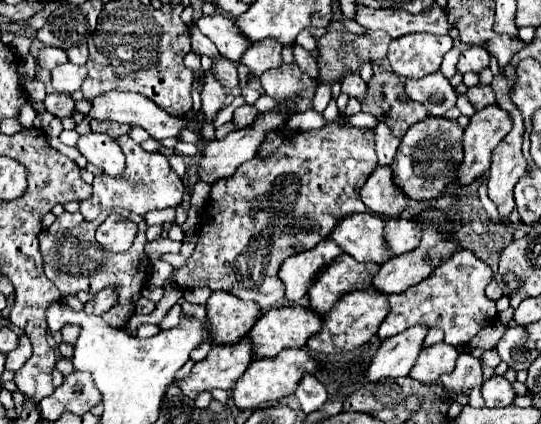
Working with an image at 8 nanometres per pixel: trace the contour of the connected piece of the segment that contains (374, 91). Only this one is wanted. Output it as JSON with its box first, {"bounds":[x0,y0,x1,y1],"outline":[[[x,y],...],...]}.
{"bounds":[360,70,428,138],"outline":[[[390,70],[374,72],[372,80],[368,82],[368,94],[360,104],[362,112],[368,112],[380,122],[388,124],[398,138],[402,138],[412,124],[428,116],[422,104],[406,96],[404,80]]]}

